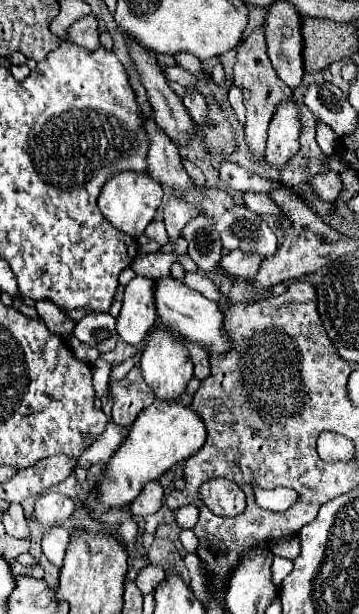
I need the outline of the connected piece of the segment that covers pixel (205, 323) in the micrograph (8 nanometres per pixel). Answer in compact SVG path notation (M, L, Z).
M173 277L155 279L153 299L155 299L155 309L157 309L157 317L159 317L161 325L171 329L173 333L181 333L181 335L201 343L205 347L205 351L223 353L231 347L227 335L223 333L223 313L219 311L215 301L209 301L207 297L189 289L187 285L183 285L181 281L177 281Z

